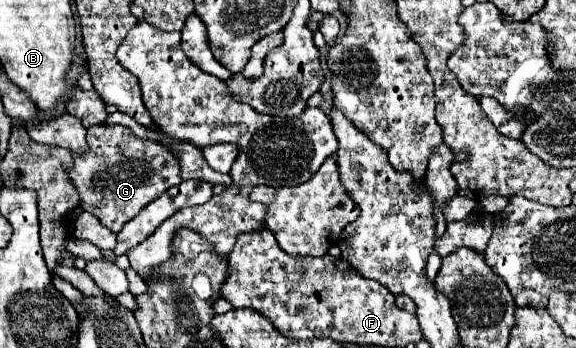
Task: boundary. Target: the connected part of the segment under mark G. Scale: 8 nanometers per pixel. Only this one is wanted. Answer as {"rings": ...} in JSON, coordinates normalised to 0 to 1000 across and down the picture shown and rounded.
{"rings":[[[163,359],[153,371],[149,399],[153,428],[146,440],[125,434],[128,468],[118,480],[118,503],[139,560],[139,595],[174,629],[194,670],[208,670],[215,641],[233,629],[243,601],[316,526],[313,468],[299,428],[274,405],[243,399],[215,359]]]}

